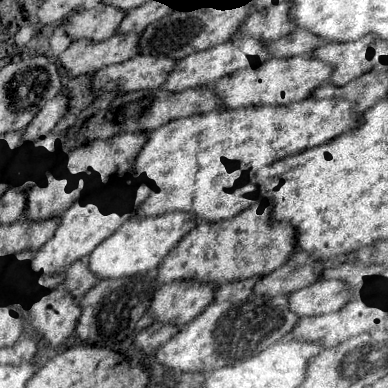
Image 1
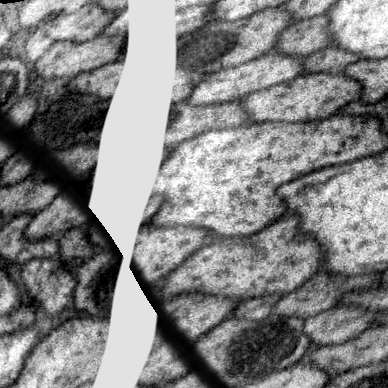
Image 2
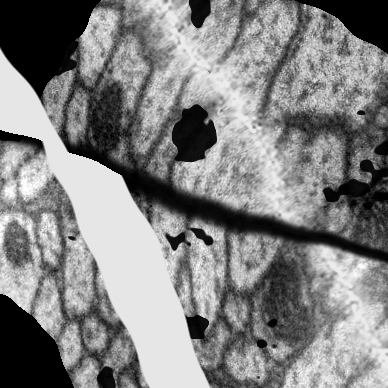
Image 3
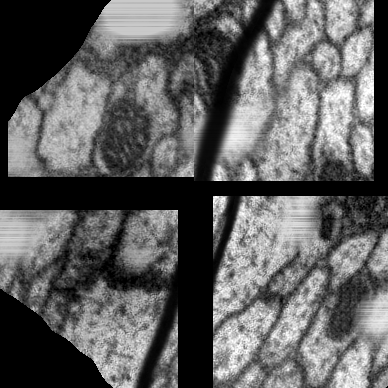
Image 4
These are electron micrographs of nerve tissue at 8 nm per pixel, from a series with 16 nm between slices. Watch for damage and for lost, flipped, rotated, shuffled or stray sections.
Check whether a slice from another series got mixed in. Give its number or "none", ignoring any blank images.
none

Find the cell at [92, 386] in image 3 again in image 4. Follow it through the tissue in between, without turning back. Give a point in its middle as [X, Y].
[341, 17]

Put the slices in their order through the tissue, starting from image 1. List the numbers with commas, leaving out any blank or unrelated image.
1, 2, 3, 4

